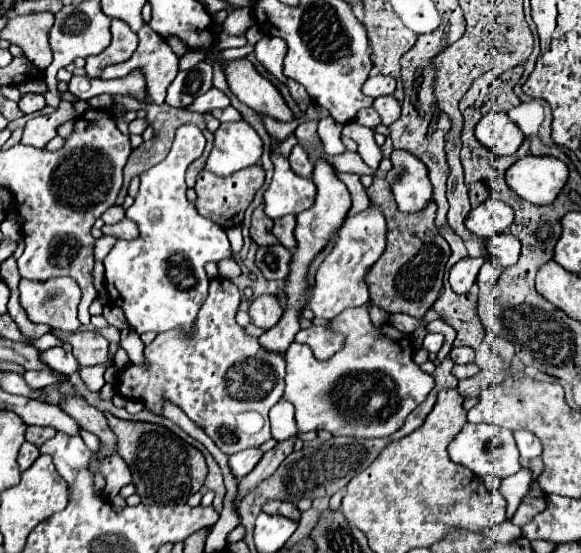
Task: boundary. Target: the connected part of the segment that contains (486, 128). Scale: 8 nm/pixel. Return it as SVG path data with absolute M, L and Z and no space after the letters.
M490 111L476 125L476 139L492 149L496 155L512 155L520 149L526 137L506 113Z

